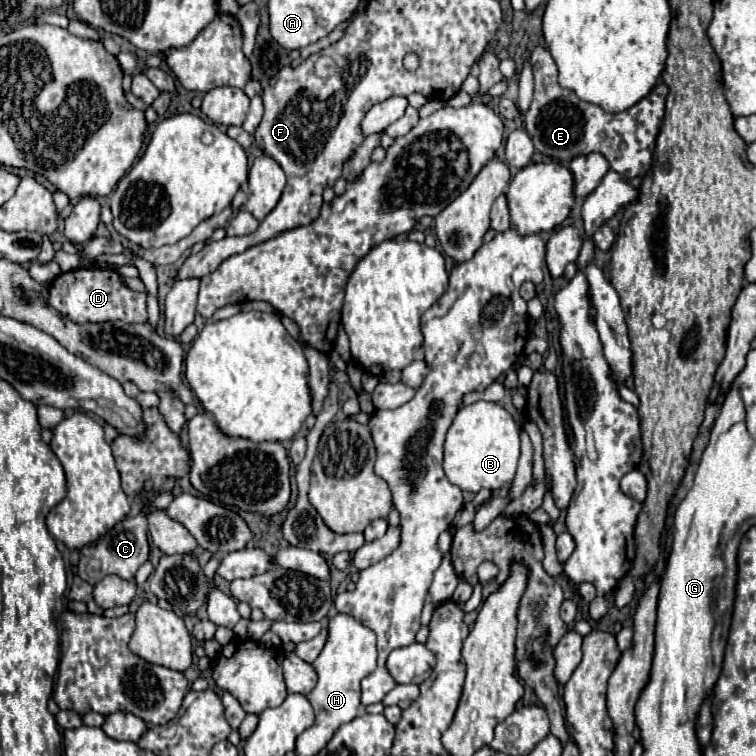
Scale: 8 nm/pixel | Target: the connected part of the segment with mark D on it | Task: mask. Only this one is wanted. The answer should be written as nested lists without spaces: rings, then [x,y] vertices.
[[[74,269],[68,273],[60,273],[50,283],[48,305],[58,313],[66,315],[74,323],[104,323],[104,321],[126,321],[126,323],[146,323],[146,297],[148,293],[132,291],[124,285],[122,277],[114,269]]]

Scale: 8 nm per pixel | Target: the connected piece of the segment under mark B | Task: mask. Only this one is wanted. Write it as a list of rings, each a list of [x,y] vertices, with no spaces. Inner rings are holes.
[[[476,401],[458,411],[446,433],[444,443],[444,473],[450,483],[462,491],[478,493],[480,489],[506,489],[516,473],[520,459],[520,433],[514,417],[500,405]]]

